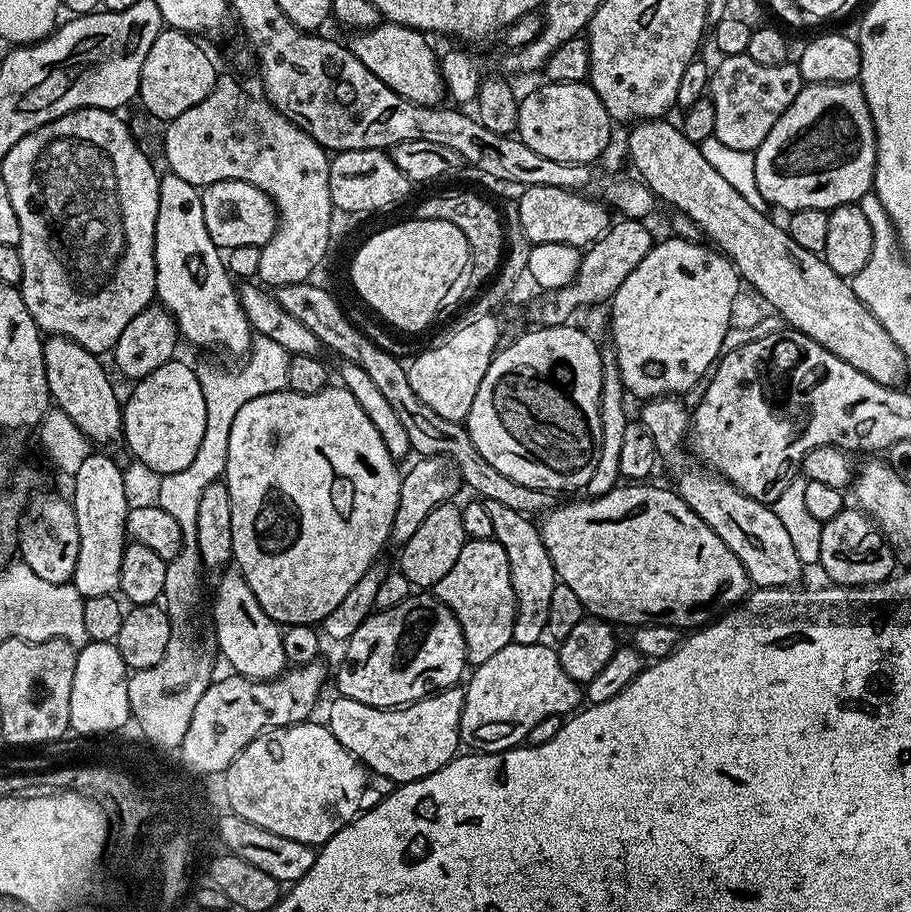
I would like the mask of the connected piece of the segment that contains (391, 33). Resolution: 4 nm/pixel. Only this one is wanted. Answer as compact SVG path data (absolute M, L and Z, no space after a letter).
M382 22L376 28L367 28L365 32L357 32L351 37L350 47L352 53L360 59L362 66L374 74L394 94L402 94L415 104L427 108L435 108L445 99L444 76L440 73L440 60L438 52L428 45L429 37L416 28L407 28L401 24Z

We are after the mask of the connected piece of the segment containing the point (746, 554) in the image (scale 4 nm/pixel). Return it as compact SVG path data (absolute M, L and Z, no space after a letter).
M657 398L647 401L641 407L644 409L641 410L640 416L638 416L639 423L644 424L646 430L650 430L650 434L654 437L654 446L658 450L663 467L665 464L668 467L669 474L672 475L673 482L671 481L671 483L674 485L676 495L684 499L686 506L690 506L690 510L694 510L694 514L698 514L698 518L702 518L708 523L710 530L714 530L714 534L718 534L718 538L722 538L722 542L726 542L726 546L730 546L734 558L738 558L738 562L742 562L749 581L756 588L799 585L801 583L800 575L806 572L806 566L798 558L798 550L794 550L794 542L790 542L790 534L782 527L782 522L778 518L775 507L763 504L746 494L742 494L742 490L738 490L724 477L717 476L711 468L701 463L689 451L686 447L686 441L690 436L690 412L689 409L684 409L684 404L680 400L683 399Z

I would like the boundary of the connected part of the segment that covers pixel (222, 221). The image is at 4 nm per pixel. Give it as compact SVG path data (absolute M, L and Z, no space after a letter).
M211 181L202 192L202 210L206 214L206 230L210 230L210 238L214 238L216 247L221 250L234 246L263 246L276 233L275 204L258 186L250 186L250 182Z

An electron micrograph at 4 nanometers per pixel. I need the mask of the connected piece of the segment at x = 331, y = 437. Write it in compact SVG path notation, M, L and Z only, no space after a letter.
M329 386L318 390L314 394L298 394L297 392L275 392L262 394L262 398L254 398L254 402L246 402L242 410L234 418L234 426L230 426L230 446L228 447L228 461L224 467L223 479L230 494L230 530L232 531L232 560L235 567L246 578L250 590L254 590L254 598L266 610L266 614L277 624L319 625L354 590L358 578L366 574L368 568L377 563L376 555L389 543L394 522L394 510L398 510L398 494L400 493L400 478L402 475L397 461L386 450L386 442L374 430L374 422L366 418L366 410L358 406L358 398L350 394L342 386Z

